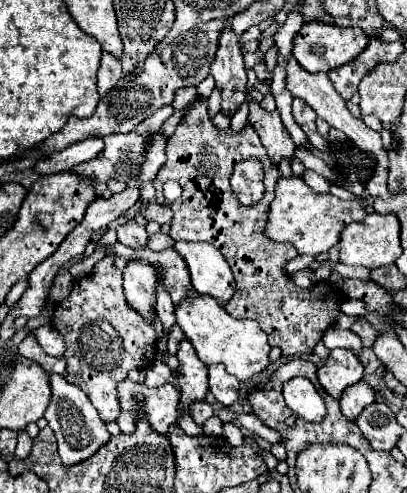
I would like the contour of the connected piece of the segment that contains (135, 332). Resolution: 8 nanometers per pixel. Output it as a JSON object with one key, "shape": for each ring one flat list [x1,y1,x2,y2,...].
{"shape":[[108,252,94,270,76,280,70,296,54,306,52,326,66,342,66,380,82,388,96,406,104,422,118,418,116,384,122,382,132,368,148,368,154,362,156,332,126,302,122,290,122,270,114,266,116,254]]}

